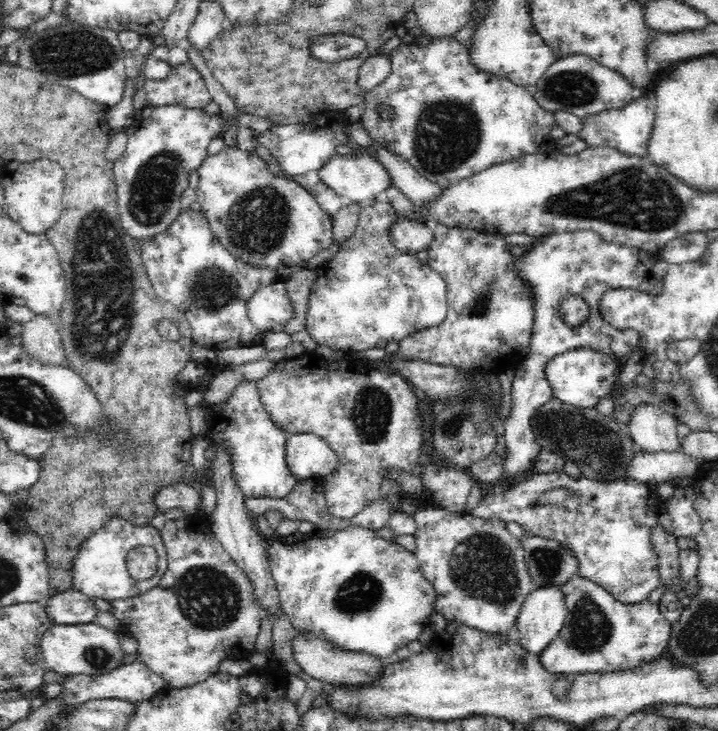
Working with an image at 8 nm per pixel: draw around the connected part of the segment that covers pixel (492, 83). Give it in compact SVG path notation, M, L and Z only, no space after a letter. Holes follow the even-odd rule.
M454 36L432 39L424 46L400 44L388 55L392 72L382 84L367 92L361 103L362 118L359 121L370 135L373 145L384 140L397 156L405 158L422 177L442 189L458 184L459 180L482 172L493 164L526 154L538 154L550 137L555 124L554 116L549 110L541 108L532 90L476 68L470 61L467 44L460 43ZM382 107L392 109L392 120L379 116L378 110Z

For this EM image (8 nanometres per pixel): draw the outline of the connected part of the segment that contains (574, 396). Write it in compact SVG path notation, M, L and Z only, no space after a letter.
M586 345L575 349L568 349L562 354L554 356L548 364L546 364L546 379L553 389L553 398L558 399L566 404L578 407L592 409L602 400L602 398L620 398L624 395L627 386L624 384L620 390L616 390L615 385L618 376L623 368L618 365L621 356L608 355L606 352L598 351L596 348Z

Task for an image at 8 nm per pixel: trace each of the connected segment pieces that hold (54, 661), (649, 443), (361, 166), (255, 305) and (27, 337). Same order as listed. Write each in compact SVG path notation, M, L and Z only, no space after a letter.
M52 624L42 636L40 654L48 668L64 677L68 675L105 674L122 665L125 657L117 633L96 624Z
M640 403L633 408L629 416L629 432L640 446L640 450L644 452L676 452L681 445L681 439L677 433L679 420L664 411L660 405L656 403Z
M361 147L359 151L341 156L335 153L330 160L318 171L318 181L328 186L334 193L340 195L344 200L352 203L365 205L373 202L393 184L389 170L376 158L370 156L370 151Z
M283 277L254 292L246 306L252 323L258 327L257 339L253 344L262 344L266 333L282 331L286 322L292 318L292 304Z
M34 315L32 320L22 325L21 346L28 355L40 359L42 363L65 365L65 352L58 327L46 315Z

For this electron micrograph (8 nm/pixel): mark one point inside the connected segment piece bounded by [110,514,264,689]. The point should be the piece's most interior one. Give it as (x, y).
(203, 612)

